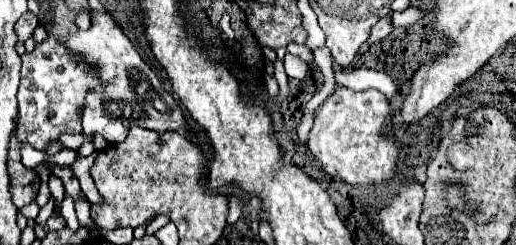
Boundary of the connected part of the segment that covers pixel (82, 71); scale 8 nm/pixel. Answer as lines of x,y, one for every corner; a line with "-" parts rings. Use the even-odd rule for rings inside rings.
53,35
35,47
33,53
25,53
21,67
21,85
17,93
19,123
17,137
27,141
39,151
45,151
51,141
59,141
61,133
81,133
81,109
85,107
85,93
99,85
99,77
87,63
73,61
69,49
65,49

